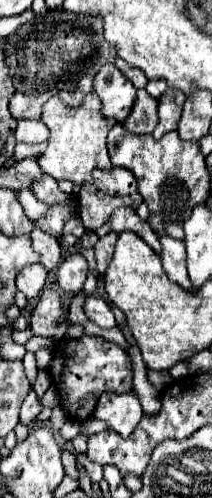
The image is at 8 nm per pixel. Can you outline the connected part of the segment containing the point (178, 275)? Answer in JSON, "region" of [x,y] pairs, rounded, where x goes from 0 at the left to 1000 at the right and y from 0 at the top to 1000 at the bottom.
{"region":[[[755,474],[764,486],[764,530],[811,566],[858,574],[887,586],[925,586],[925,578],[896,570],[896,558],[877,550],[877,498],[868,486],[840,486],[802,474]]]}

